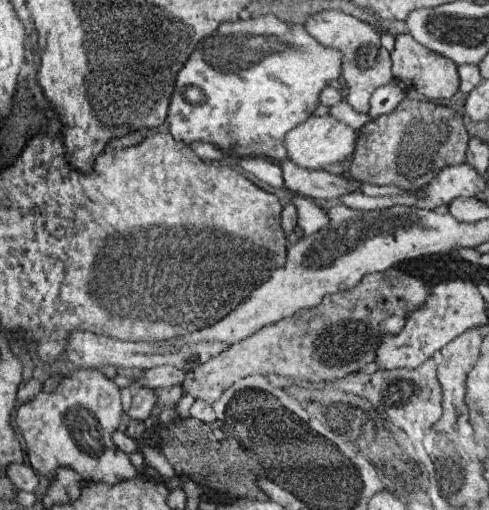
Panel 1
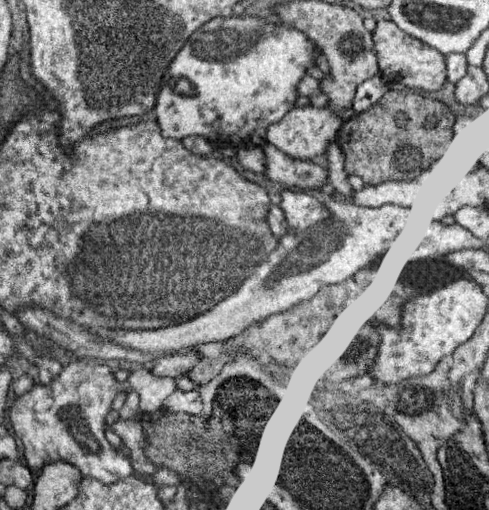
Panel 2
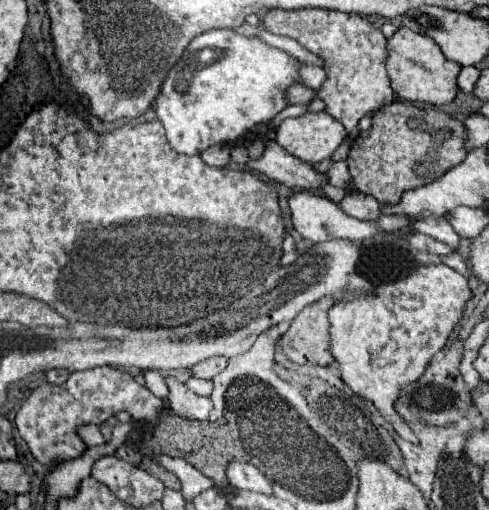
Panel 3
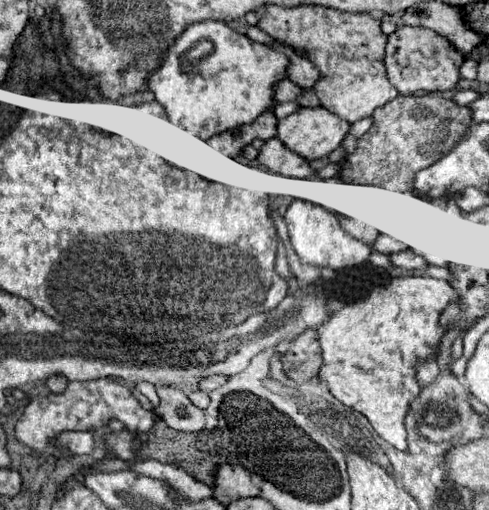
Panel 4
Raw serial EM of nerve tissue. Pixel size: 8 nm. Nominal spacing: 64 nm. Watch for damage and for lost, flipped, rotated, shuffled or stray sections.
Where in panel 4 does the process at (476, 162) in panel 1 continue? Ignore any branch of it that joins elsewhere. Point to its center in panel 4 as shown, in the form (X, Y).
(483, 109)

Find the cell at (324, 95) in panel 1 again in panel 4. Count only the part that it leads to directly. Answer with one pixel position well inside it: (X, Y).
(284, 90)

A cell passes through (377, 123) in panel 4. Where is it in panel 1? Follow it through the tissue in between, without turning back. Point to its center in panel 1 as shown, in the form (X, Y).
(407, 149)

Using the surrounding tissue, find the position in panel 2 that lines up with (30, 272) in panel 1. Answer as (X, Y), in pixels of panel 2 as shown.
(21, 266)

